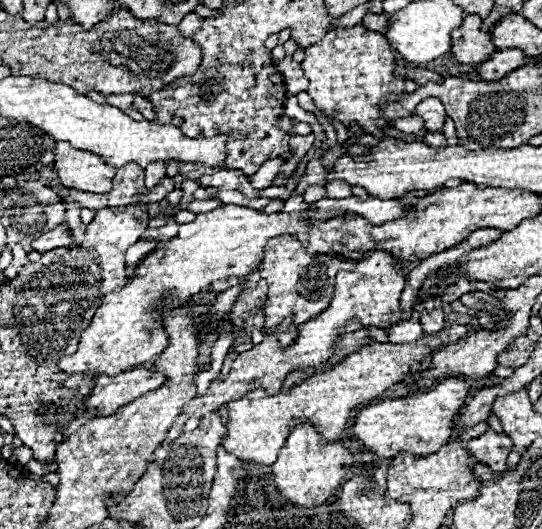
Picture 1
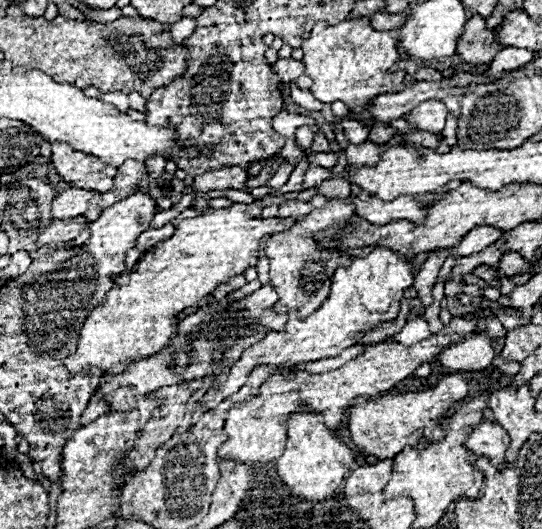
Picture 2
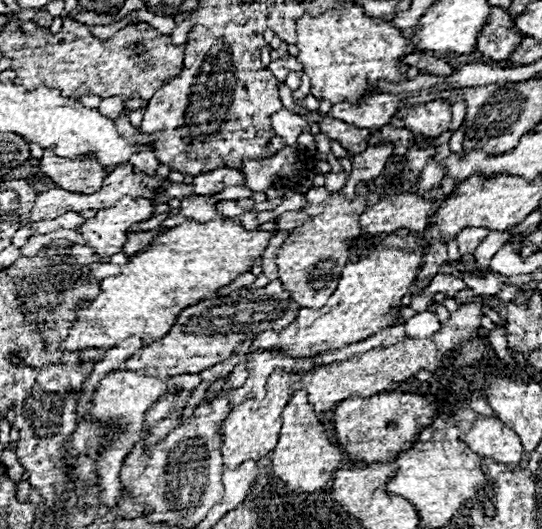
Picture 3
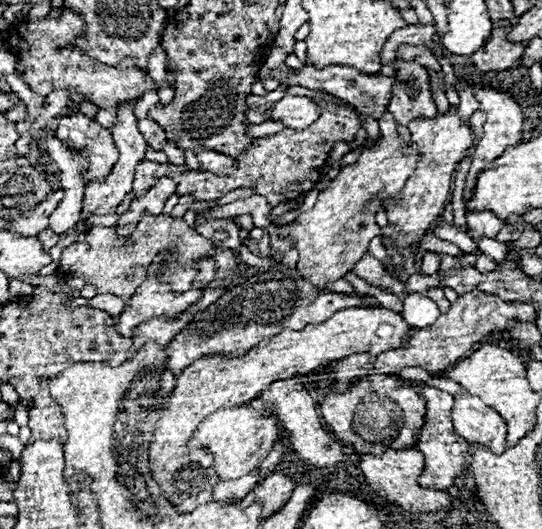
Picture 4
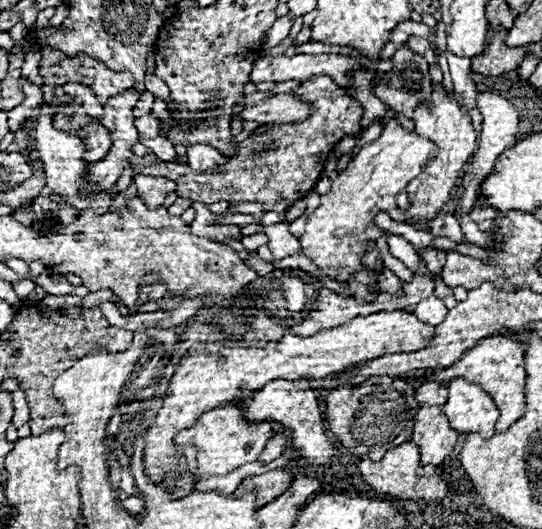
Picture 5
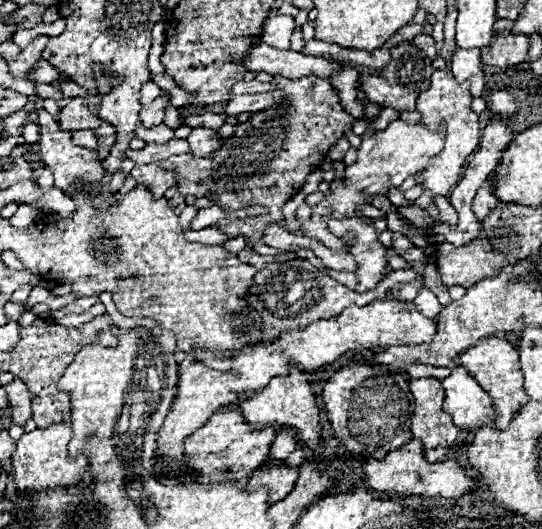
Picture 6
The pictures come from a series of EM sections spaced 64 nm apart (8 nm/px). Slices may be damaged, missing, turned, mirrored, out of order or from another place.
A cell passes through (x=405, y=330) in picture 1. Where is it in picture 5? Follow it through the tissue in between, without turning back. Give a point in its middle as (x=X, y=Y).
(x=433, y=312)

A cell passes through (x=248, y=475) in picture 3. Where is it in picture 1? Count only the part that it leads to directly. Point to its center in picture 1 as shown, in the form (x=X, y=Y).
(x=230, y=470)

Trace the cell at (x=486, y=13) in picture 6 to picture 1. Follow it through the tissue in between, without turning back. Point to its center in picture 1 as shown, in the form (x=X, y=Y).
(x=421, y=33)

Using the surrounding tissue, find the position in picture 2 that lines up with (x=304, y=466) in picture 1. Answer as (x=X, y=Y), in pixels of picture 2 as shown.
(x=304, y=466)

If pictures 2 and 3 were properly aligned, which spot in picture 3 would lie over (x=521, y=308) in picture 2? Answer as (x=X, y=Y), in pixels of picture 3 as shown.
(x=518, y=306)

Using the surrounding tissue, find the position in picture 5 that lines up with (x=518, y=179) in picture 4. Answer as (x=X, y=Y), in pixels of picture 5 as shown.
(x=519, y=182)

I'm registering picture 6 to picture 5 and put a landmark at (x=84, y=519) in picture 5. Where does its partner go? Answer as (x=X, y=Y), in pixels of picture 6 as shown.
(x=93, y=518)

